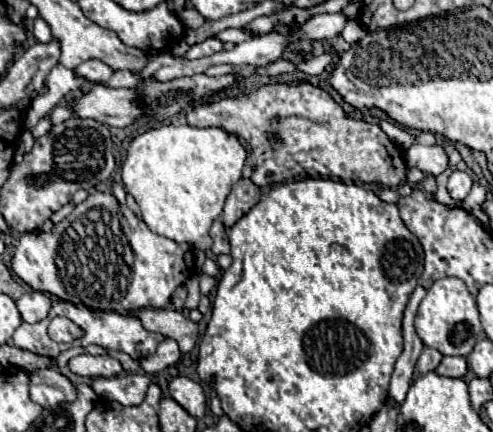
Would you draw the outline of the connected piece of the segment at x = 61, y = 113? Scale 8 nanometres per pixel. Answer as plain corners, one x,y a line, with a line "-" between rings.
55,106
51,112
49,112
49,118
51,118
51,124
61,124
65,122
67,118
71,118
73,114
65,108
65,106

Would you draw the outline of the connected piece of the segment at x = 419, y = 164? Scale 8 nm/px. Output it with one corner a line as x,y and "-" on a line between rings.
415,144
405,152
405,164
415,166
425,174
439,176
447,168
447,154
443,152
443,148
439,144
435,144
435,146

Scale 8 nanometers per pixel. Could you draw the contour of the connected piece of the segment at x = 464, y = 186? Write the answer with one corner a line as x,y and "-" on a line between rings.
455,170
455,172
449,176
449,182
447,182
449,196
451,196
453,200
457,200
457,202
465,200
465,198
469,196
469,192
471,192
471,184
473,184
473,180
471,180
471,176
469,176
467,172

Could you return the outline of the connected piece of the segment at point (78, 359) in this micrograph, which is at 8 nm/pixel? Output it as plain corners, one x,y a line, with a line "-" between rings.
79,354
69,360
69,370
77,376
87,376
87,378
111,378
123,372
119,360
111,356
91,356
91,354

